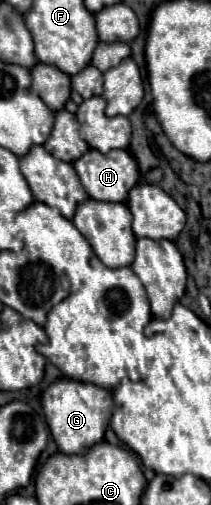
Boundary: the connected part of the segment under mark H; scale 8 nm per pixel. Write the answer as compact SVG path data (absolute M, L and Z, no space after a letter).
M88 150L74 162L88 196L102 202L126 202L128 190L138 182L138 164L128 150L102 154Z

